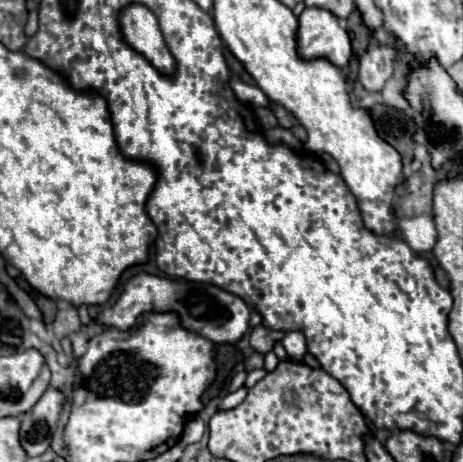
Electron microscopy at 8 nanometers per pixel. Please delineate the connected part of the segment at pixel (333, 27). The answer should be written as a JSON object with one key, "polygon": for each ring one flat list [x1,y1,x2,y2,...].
{"polygon":[[306,8,300,14,300,30,298,30,298,52,302,58,310,60,310,58,328,58,332,64,336,64,338,68,348,66,350,56,352,56,352,44,350,44,350,36,348,32,338,24,340,20,324,8]]}

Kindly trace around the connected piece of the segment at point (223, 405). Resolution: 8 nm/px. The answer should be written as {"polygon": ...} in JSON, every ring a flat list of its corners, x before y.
{"polygon":[[242,386,240,390,236,390,236,392,232,392,232,394,228,394,222,402,220,402,220,406,218,406,218,410,230,410,230,408,236,408,244,398,246,398,246,388]]}

